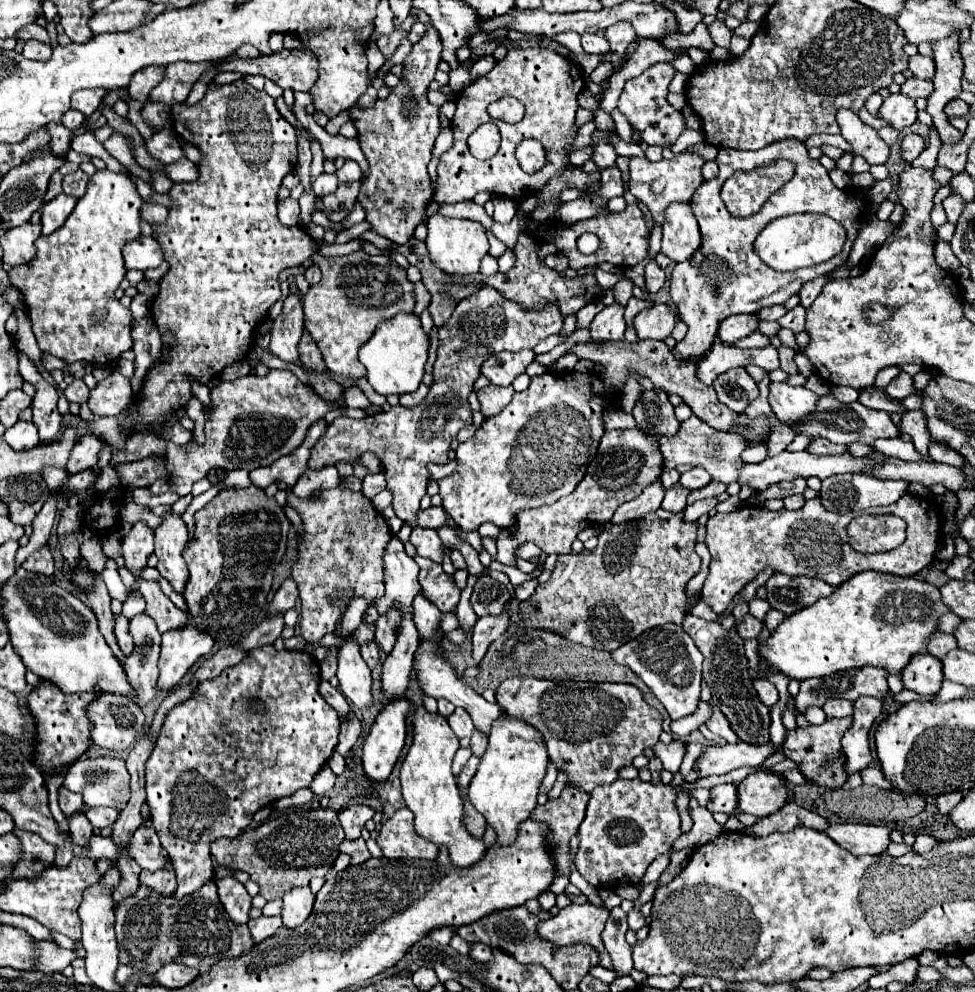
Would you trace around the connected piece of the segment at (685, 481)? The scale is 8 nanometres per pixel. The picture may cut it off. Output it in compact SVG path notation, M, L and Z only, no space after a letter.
M690 468L690 470L680 474L680 486L690 490L690 492L698 490L698 488L704 488L708 482L710 482L710 476L704 468Z

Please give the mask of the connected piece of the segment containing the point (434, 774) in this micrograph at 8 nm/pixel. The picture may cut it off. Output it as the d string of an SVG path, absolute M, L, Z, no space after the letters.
M416 708L412 718L414 740L402 762L400 780L404 802L414 814L414 828L422 838L438 846L446 846L456 868L470 868L484 858L486 844L484 838L472 836L464 826L464 798L460 796L456 778L452 774L452 758L460 748L458 738L450 730L446 718L440 714L430 714L426 708Z

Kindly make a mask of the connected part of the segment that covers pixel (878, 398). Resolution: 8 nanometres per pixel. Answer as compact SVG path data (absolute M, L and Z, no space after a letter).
M876 388L860 390L858 402L864 404L864 406L868 406L868 408L874 408L874 410L886 410L886 412L898 412L898 414L904 412L904 408L900 406L900 402L892 400L890 396L886 396L882 390L876 390Z

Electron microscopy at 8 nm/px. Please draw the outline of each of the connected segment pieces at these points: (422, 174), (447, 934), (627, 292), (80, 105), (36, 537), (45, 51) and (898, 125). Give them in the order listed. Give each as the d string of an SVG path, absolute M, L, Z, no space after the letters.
M428 26L422 40L414 44L412 52L404 60L404 78L386 98L388 106L382 106L382 100L376 100L374 108L368 110L350 108L362 152L370 164L370 176L362 182L358 202L366 210L370 230L396 244L408 242L414 234L414 228L424 222L424 208L432 196L426 166L440 132L440 112L438 106L428 104L426 90L434 80L440 52L440 34L434 26Z
M442 926L442 928L434 928L432 932L428 932L428 938L432 938L432 940L436 940L438 944L442 944L442 946L446 946L448 942L450 942L450 938L452 938L452 928L450 926Z
M624 277L624 279L620 280L618 284L612 288L615 301L625 307L629 299L633 296L633 288L634 283L630 279Z
M104 88L100 90L80 90L80 92L74 92L72 94L72 108L74 110L80 110L82 114L90 116L98 104L102 102L102 98L108 94L108 90L104 92Z
M50 496L50 498L46 500L44 508L38 512L36 520L32 522L34 532L32 532L32 536L30 536L30 542L16 552L16 568L20 568L22 562L24 562L30 554L34 554L38 548L46 546L46 540L48 540L48 536L50 536L50 530L52 530L52 526L54 526L54 520L56 520L56 496Z
M28 40L24 44L22 54L30 60L48 60L48 56L52 54L52 46L50 44L42 44L38 40Z
M902 92L886 96L884 104L880 106L880 116L896 130L910 126L916 120L916 112L916 100Z

